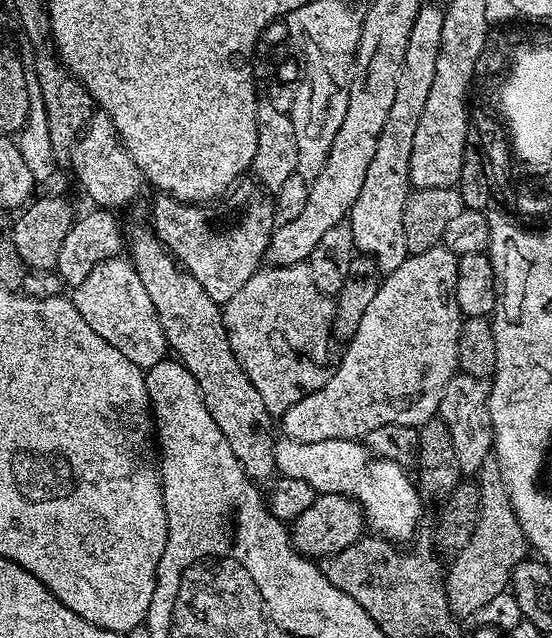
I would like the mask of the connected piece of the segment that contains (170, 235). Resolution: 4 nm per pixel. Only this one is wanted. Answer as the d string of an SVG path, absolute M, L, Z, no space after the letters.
M241 179L219 202L186 204L163 194L155 198L157 200L152 204L150 224L156 237L190 275L198 278L202 290L206 290L206 294L210 294L216 304L223 306L230 298L234 298L234 294L238 294L238 290L242 290L242 286L246 286L246 282L250 282L252 275L265 263L274 231L274 200L255 179Z

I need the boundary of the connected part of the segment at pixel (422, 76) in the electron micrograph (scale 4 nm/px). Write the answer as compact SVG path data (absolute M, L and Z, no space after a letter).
M425 3L414 18L410 29L410 42L398 74L398 90L394 90L394 103L390 114L382 126L374 158L370 158L370 170L366 170L366 182L362 182L362 194L354 202L346 222L354 234L357 253L376 261L380 273L398 270L404 259L410 255L406 250L406 238L402 234L402 210L410 191L410 150L414 150L414 130L418 130L418 118L430 95L430 85L434 82L434 65L438 62L438 46L442 44L442 22L444 8L441 5Z

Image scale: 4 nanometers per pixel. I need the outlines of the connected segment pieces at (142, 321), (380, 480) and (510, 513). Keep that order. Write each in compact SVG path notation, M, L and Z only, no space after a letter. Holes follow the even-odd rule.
M109 258L94 266L94 270L90 270L90 278L74 289L70 299L78 314L90 322L90 330L94 330L94 334L102 334L106 342L120 340L120 344L124 344L122 354L126 354L130 362L137 364L141 370L147 370L154 367L152 360L158 363L162 359L169 346L158 322L158 314L148 320L148 300L144 300L146 286L142 286L142 278L138 278L127 259L116 259ZM116 316L120 316L120 320L116 320ZM124 316L128 316L128 320L124 320Z
M284 438L276 445L274 462L280 476L302 478L317 494L333 492L351 496L375 535L404 542L400 540L408 540L415 534L422 497L413 477L400 464L372 455L360 440L330 438L326 442L294 442Z
M493 453L486 456L476 475L479 486L478 518L471 525L466 546L451 557L444 577L444 589L448 595L448 605L452 615L457 618L471 618L490 598L509 587L512 568L518 566L530 552L528 539L522 534L522 526L518 526L518 518L509 502L505 489L501 468Z

